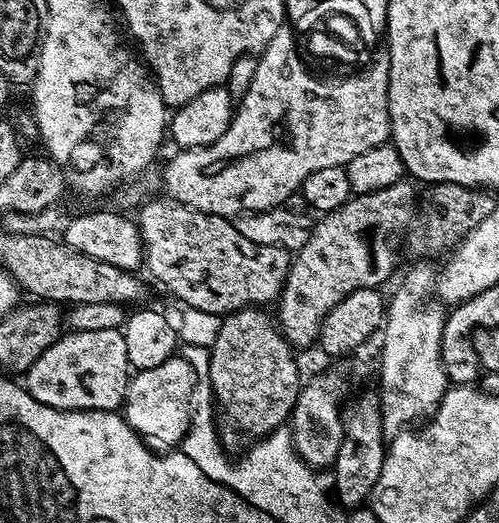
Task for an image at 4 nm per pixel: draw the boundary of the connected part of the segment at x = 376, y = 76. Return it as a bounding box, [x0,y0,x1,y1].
[162,26,390,218]

